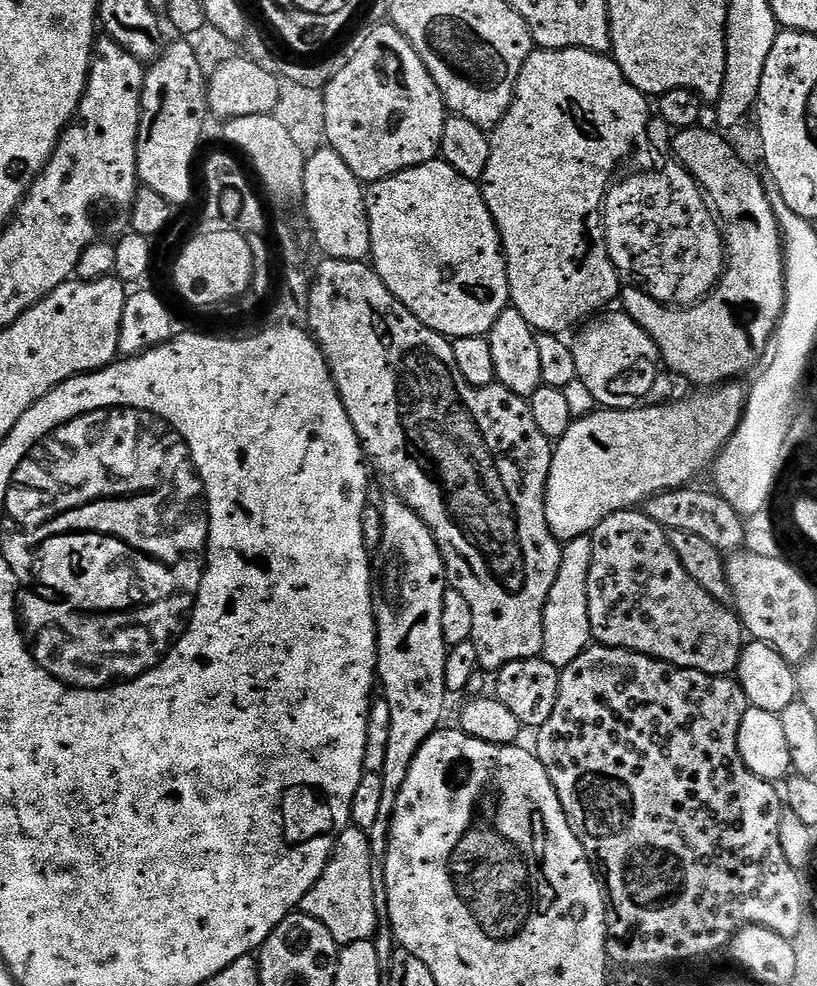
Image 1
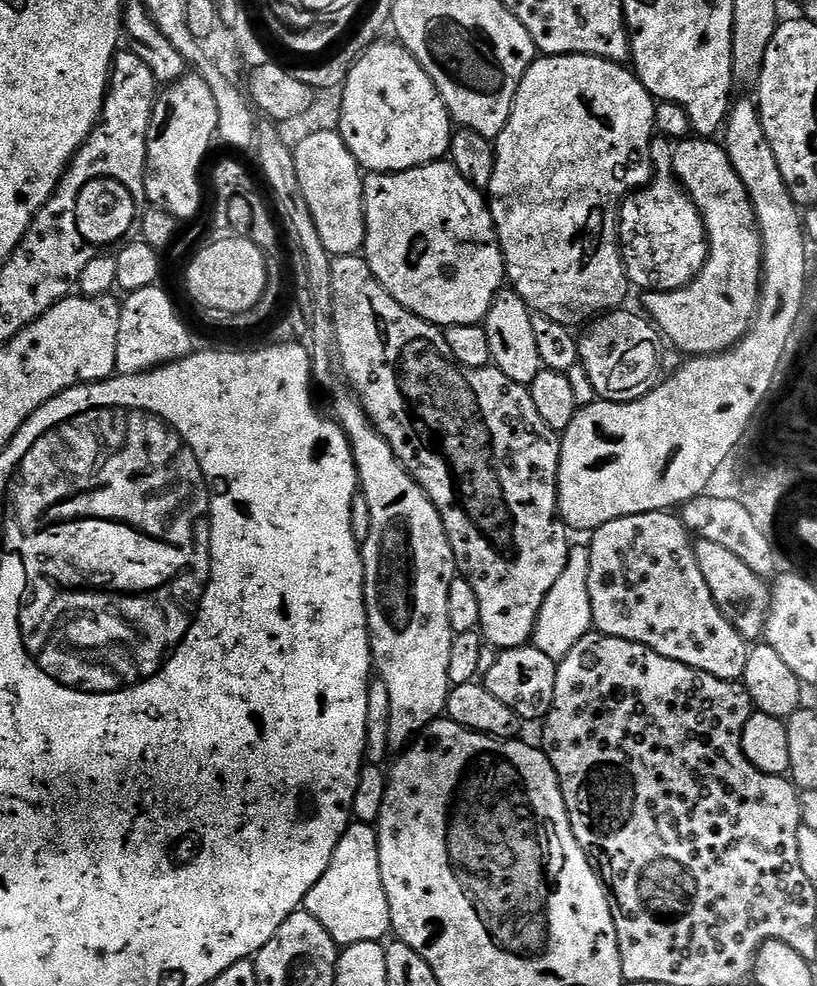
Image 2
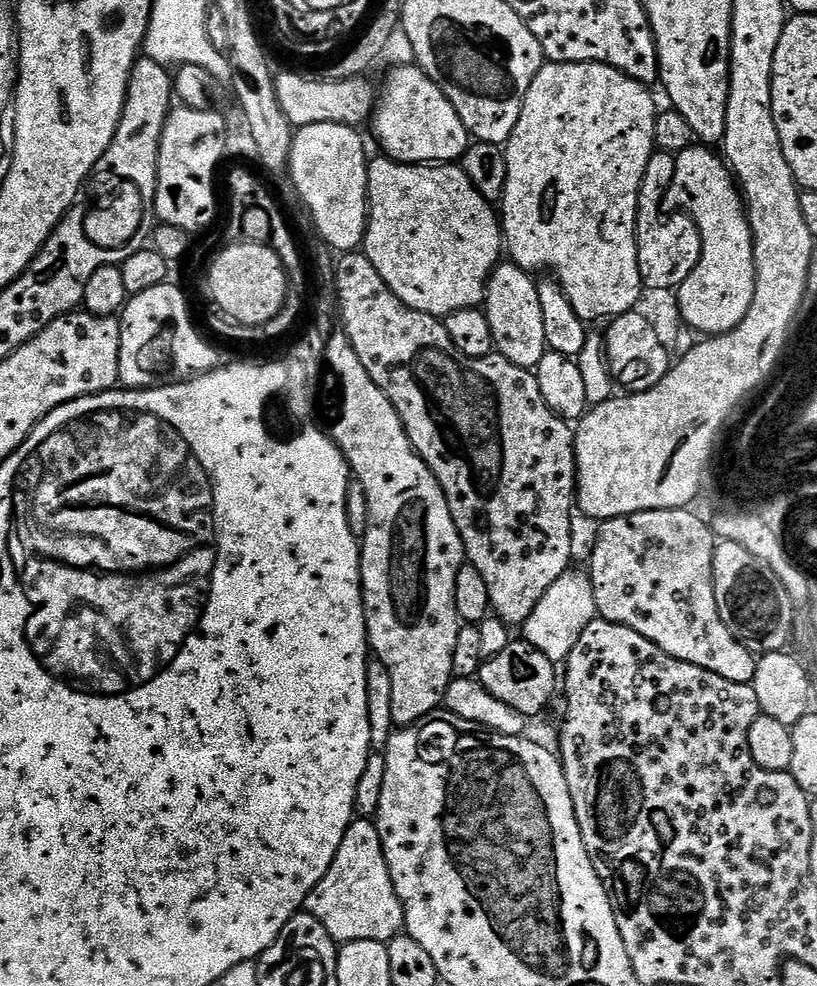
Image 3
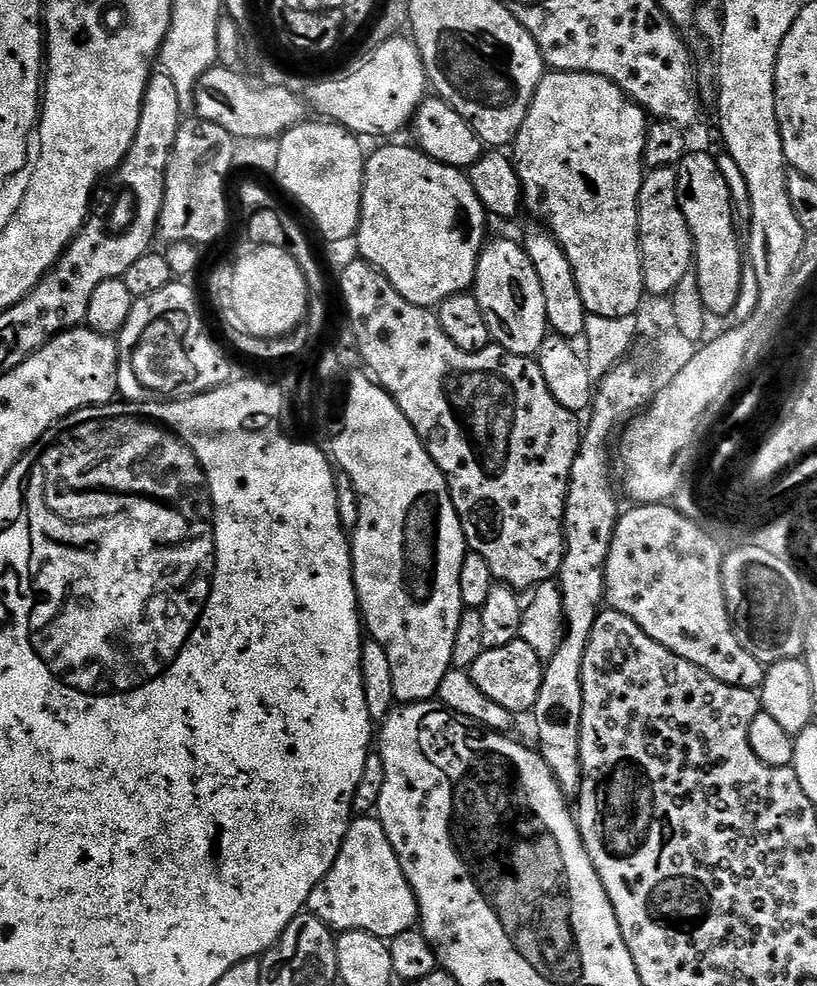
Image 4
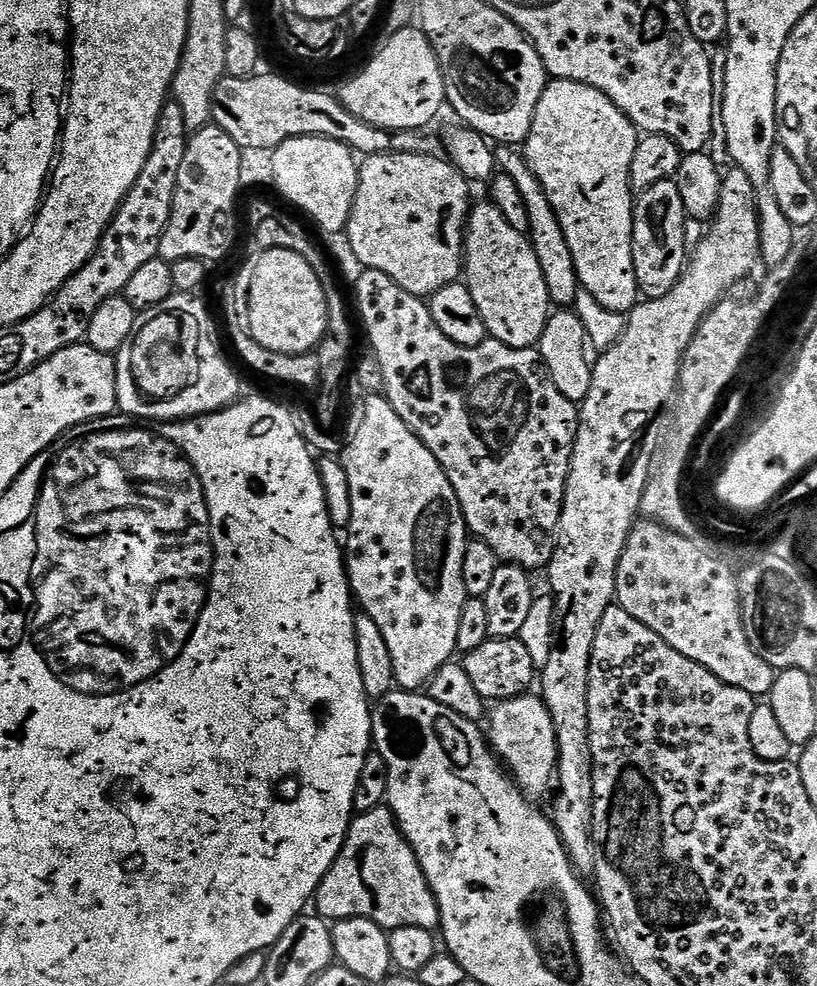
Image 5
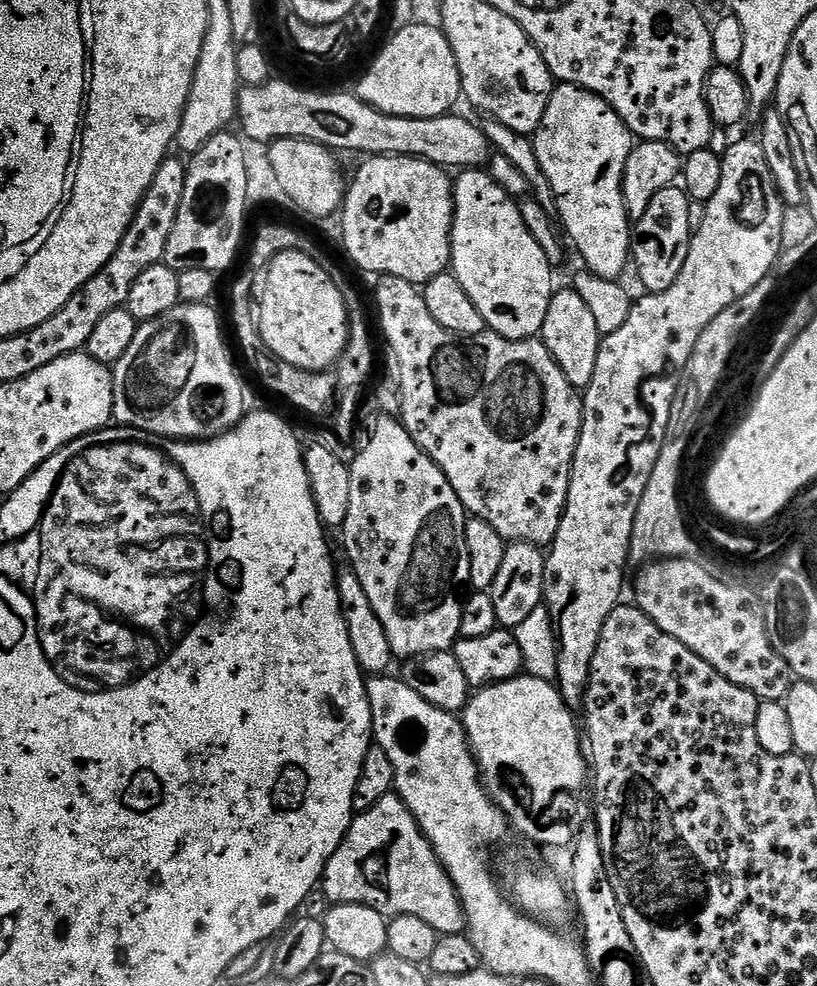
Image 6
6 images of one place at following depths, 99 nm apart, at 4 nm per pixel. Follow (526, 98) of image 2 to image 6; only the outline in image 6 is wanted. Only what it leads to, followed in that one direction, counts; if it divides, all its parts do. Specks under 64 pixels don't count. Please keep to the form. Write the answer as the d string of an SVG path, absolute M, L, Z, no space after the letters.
M557 83L553 87L540 129L534 134L534 143L542 174L550 178L550 186L556 195L554 208L560 211L559 223L563 235L572 239L577 254L584 259L583 267L587 271L598 278L619 281L624 267L629 267L632 250L633 225L628 219L626 202L622 198L622 174L634 143L632 132L624 125L622 118L618 118L615 110L593 92L587 92L576 84Z

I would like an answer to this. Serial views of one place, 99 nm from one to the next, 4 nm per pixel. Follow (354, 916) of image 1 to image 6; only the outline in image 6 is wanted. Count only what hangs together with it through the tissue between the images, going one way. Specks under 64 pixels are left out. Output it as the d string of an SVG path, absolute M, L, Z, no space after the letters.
M400 797L382 798L378 806L359 813L344 840L324 868L322 892L329 905L370 906L386 918L414 914L434 926L441 936L459 936L465 931L464 907L452 879L422 834L418 822Z

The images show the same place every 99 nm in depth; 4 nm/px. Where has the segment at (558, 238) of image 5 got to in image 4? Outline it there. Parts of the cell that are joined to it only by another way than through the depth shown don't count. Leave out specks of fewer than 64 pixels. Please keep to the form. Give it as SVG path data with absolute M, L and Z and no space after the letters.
M536 226L522 237L524 253L534 262L534 271L538 274L538 282L542 285L542 298L546 298L546 318L548 327L555 335L565 340L575 341L583 337L588 311L578 294L578 286L574 278L574 266L570 266L570 258L566 258L566 250L557 242L556 237L544 226Z

